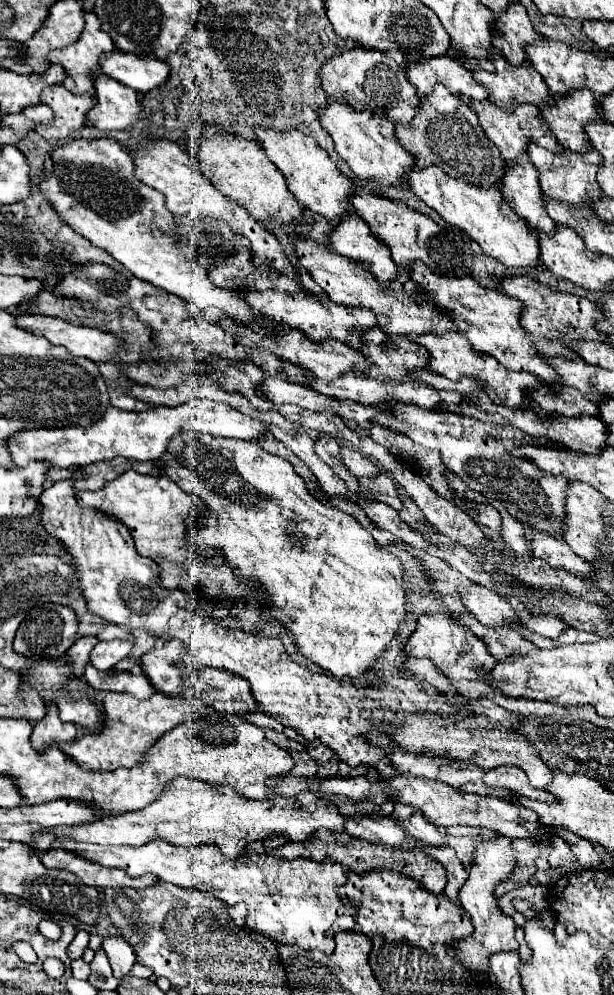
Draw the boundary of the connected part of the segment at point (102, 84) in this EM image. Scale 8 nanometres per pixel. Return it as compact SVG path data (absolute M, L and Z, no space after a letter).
M105 74L95 76L95 92L97 106L87 112L87 120L103 132L131 130L145 114L139 94Z

